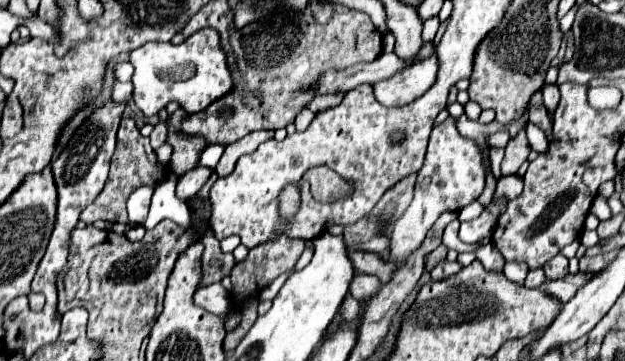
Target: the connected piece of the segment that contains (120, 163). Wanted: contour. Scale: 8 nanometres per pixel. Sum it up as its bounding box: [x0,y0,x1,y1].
[80,117,168,223]

